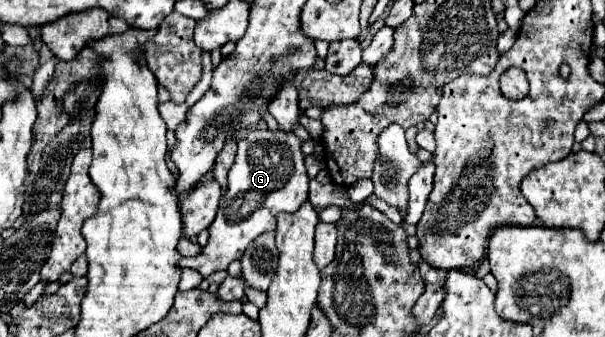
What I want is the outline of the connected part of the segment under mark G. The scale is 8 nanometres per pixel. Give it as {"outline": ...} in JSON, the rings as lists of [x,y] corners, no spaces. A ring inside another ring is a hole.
{"outline":[[[251,129],[249,133],[245,133],[239,141],[237,141],[237,157],[235,163],[229,171],[229,185],[227,185],[227,195],[221,199],[219,203],[219,211],[215,221],[209,227],[209,241],[207,245],[201,249],[201,253],[197,257],[181,257],[179,267],[191,267],[195,271],[199,271],[203,277],[215,273],[215,271],[223,271],[227,269],[227,265],[235,259],[241,259],[245,249],[263,233],[275,231],[277,221],[275,215],[285,211],[285,209],[299,209],[299,205],[307,199],[307,187],[309,187],[309,177],[303,165],[303,155],[301,155],[301,141],[295,133],[271,133],[269,129]]]}

